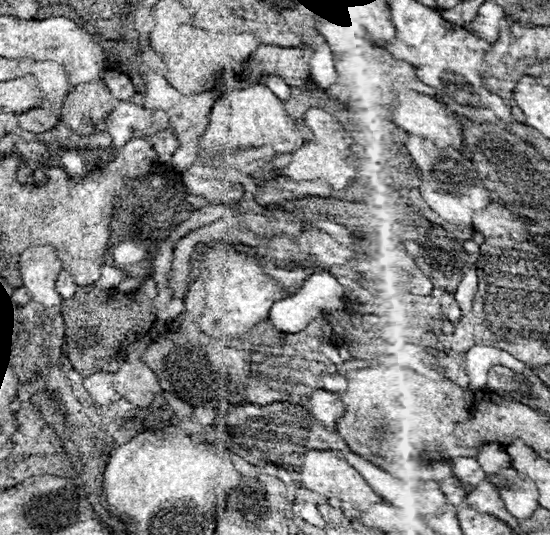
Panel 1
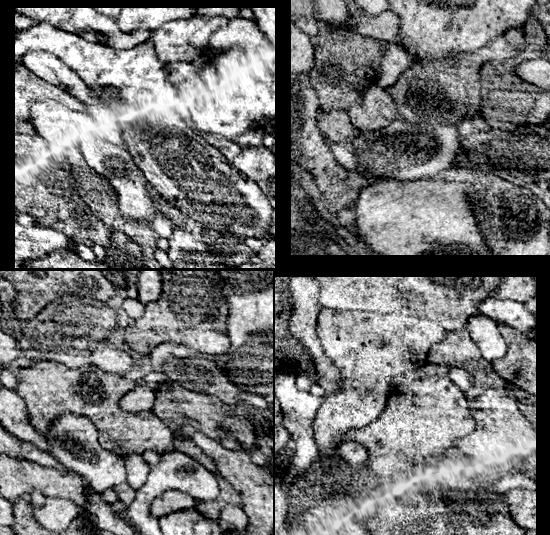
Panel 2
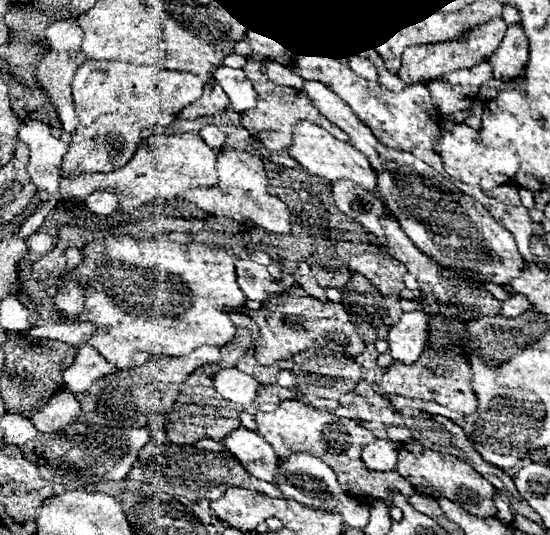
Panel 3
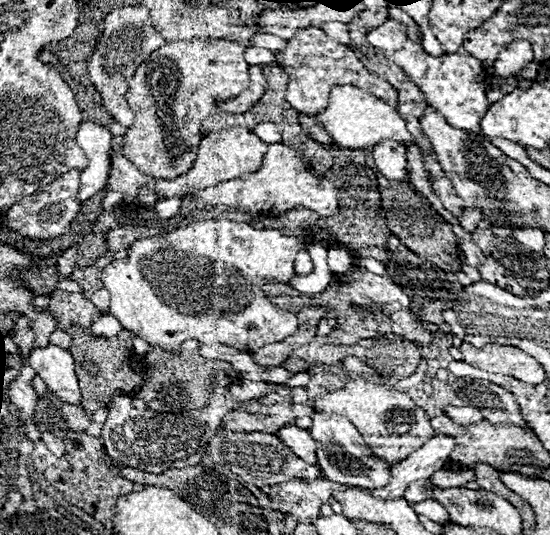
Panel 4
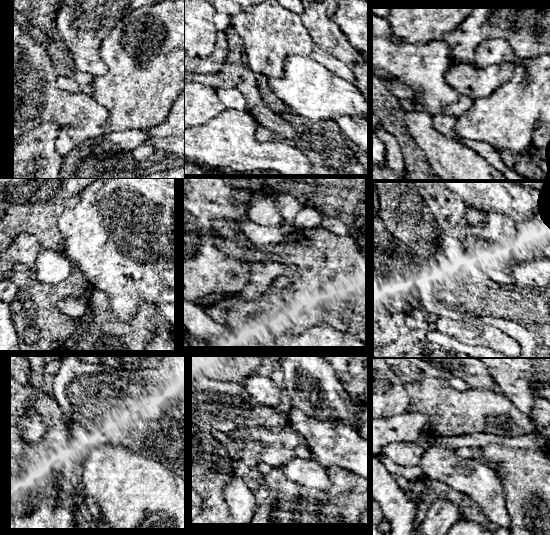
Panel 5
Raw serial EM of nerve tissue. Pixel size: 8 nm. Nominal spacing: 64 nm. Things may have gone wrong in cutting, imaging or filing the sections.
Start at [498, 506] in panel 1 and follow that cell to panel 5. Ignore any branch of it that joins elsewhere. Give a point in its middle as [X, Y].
[439, 520]

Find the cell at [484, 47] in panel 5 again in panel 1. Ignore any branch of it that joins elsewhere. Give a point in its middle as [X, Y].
[520, 46]

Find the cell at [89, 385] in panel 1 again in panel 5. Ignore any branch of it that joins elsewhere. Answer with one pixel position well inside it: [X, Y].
[19, 369]

